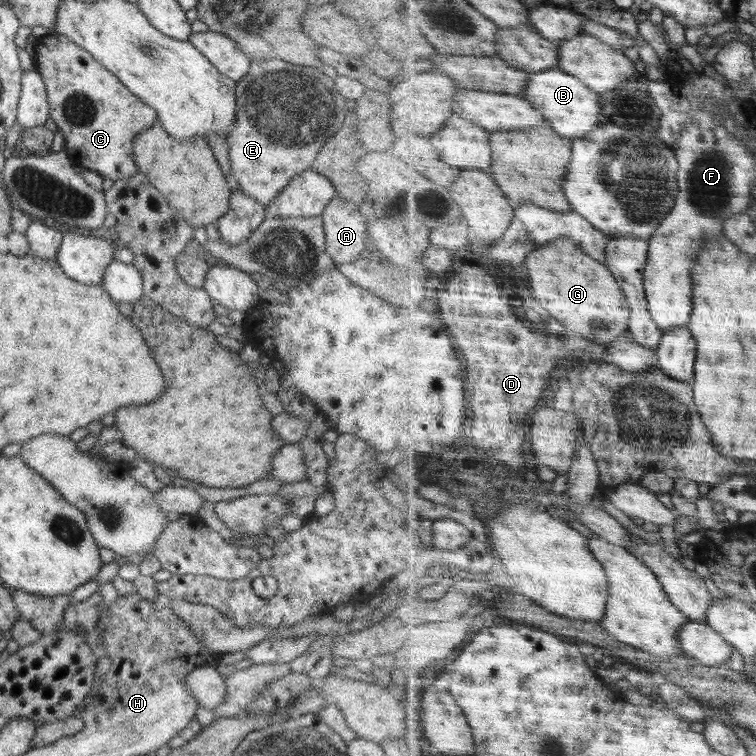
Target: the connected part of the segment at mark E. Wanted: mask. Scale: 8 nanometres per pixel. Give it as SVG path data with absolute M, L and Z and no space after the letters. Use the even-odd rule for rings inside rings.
M250 58L250 70L237 81L235 94L236 120L226 138L232 178L244 194L252 196L264 207L270 206L296 174L310 169L321 148L346 124L349 100L338 91L334 79L322 73L321 69L294 65L278 58Z

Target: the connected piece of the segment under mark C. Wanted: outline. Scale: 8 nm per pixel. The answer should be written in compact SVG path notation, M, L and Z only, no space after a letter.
M54 32L36 37L35 68L42 75L45 82L48 104L50 105L49 118L57 124L57 128L63 132L65 138L64 151L68 158L72 159L77 168L94 170L104 179L128 180L140 173L136 161L134 161L134 138L148 126L158 121L156 111L148 106L140 98L136 97L112 71L100 65L96 59L84 47L76 44L68 38L61 38Z

